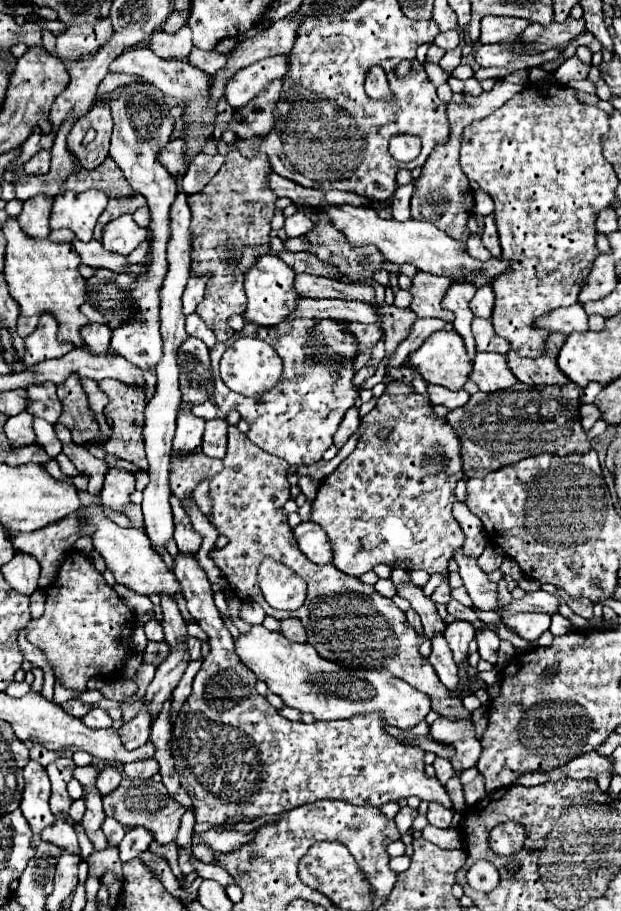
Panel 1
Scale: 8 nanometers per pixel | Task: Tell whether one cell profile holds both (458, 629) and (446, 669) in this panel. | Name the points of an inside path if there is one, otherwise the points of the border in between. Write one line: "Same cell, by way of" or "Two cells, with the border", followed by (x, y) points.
Two cells, with the border (444, 633), (445, 638), (448, 642), (448, 647), (451, 648), (453, 658), (455, 659), (455, 662), (457, 663), (458, 667)

